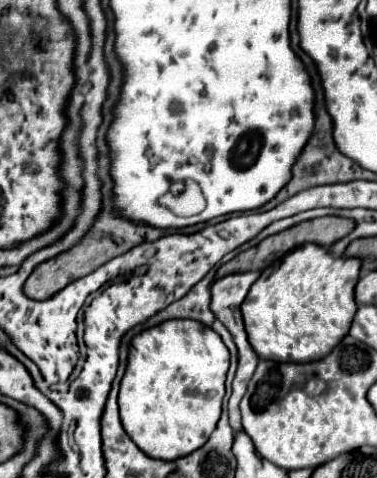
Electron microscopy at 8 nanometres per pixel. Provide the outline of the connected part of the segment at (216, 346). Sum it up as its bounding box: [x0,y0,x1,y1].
[119,319,229,461]

